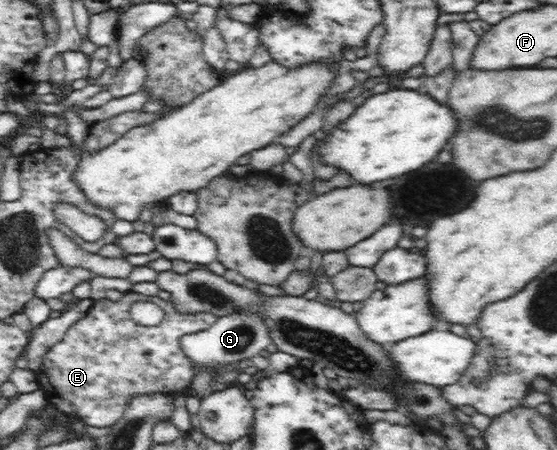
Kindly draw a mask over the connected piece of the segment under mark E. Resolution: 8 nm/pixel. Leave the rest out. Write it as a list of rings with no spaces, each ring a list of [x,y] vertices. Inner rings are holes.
[[[133,291],[123,293],[116,301],[107,298],[94,300],[86,315],[68,326],[63,332],[63,338],[57,343],[48,346],[43,354],[40,369],[36,372],[38,386],[46,394],[48,402],[54,404],[57,409],[81,418],[89,426],[110,427],[123,416],[124,408],[133,395],[152,394],[153,391],[184,391],[188,387],[195,374],[195,366],[184,355],[179,340],[185,335],[191,335],[192,332],[204,331],[213,326],[217,319],[207,312],[177,312],[169,300]],[[139,301],[155,303],[165,311],[165,320],[159,326],[137,324],[131,318],[130,308],[134,302]]]

